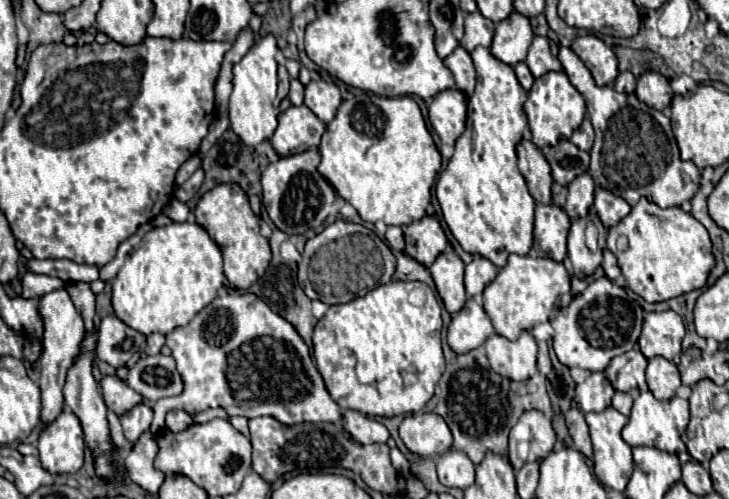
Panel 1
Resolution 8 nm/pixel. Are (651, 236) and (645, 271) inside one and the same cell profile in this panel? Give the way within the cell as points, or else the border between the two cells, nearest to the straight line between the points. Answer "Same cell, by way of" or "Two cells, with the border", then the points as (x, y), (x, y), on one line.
Same cell, by way of (640, 265), (643, 271)

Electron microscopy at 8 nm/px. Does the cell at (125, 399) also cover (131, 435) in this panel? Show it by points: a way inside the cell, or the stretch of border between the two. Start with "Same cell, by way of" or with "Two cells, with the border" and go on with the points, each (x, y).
Two cells, with the border (120, 416), (123, 416), (125, 413), (128, 413), (131, 409), (133, 409), (133, 407), (142, 404), (149, 404)

